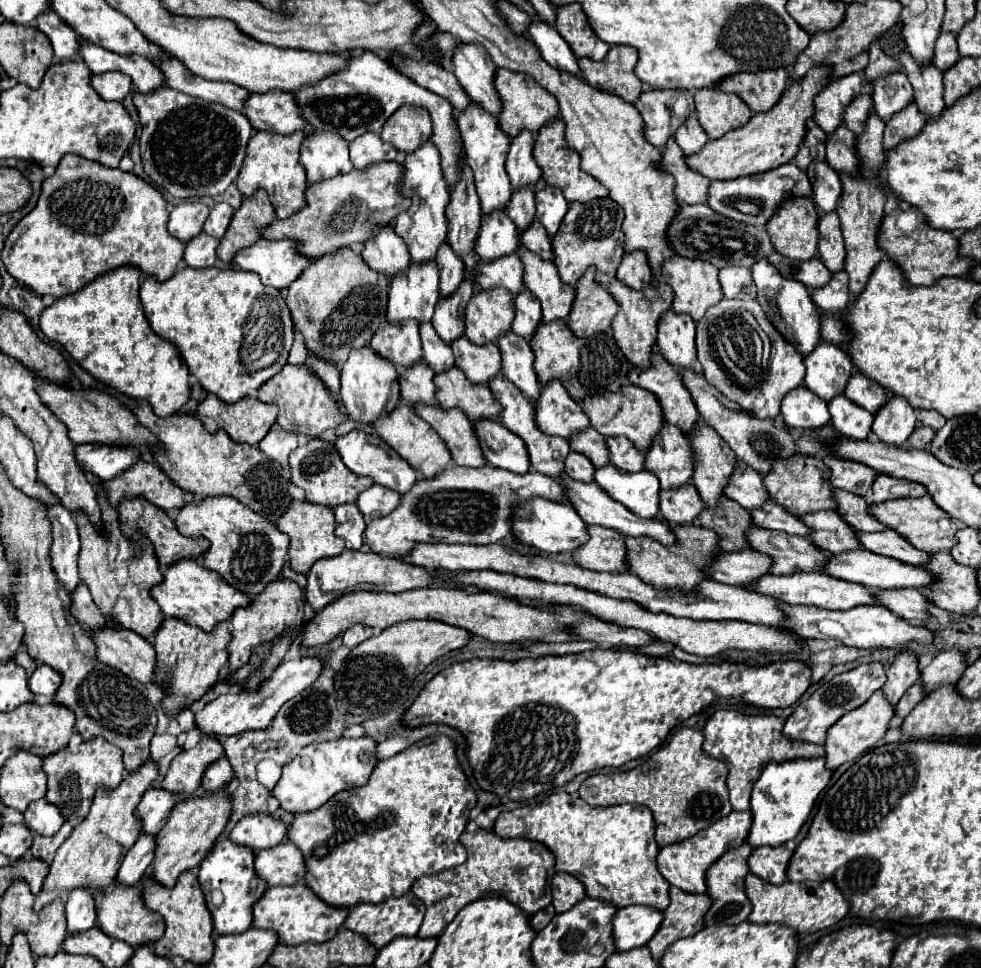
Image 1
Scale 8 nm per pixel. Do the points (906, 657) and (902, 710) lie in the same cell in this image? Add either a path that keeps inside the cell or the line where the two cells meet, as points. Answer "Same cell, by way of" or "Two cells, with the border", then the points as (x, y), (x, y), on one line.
Two cells, with the border (895, 706), (900, 702), (900, 699), (904, 696), (904, 693), (906, 693), (906, 691), (912, 685), (914, 685), (914, 683), (919, 682)

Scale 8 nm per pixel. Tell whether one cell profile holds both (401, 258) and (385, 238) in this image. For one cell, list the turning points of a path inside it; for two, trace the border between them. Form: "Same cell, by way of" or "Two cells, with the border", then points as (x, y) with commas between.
Same cell, by way of (391, 261)

